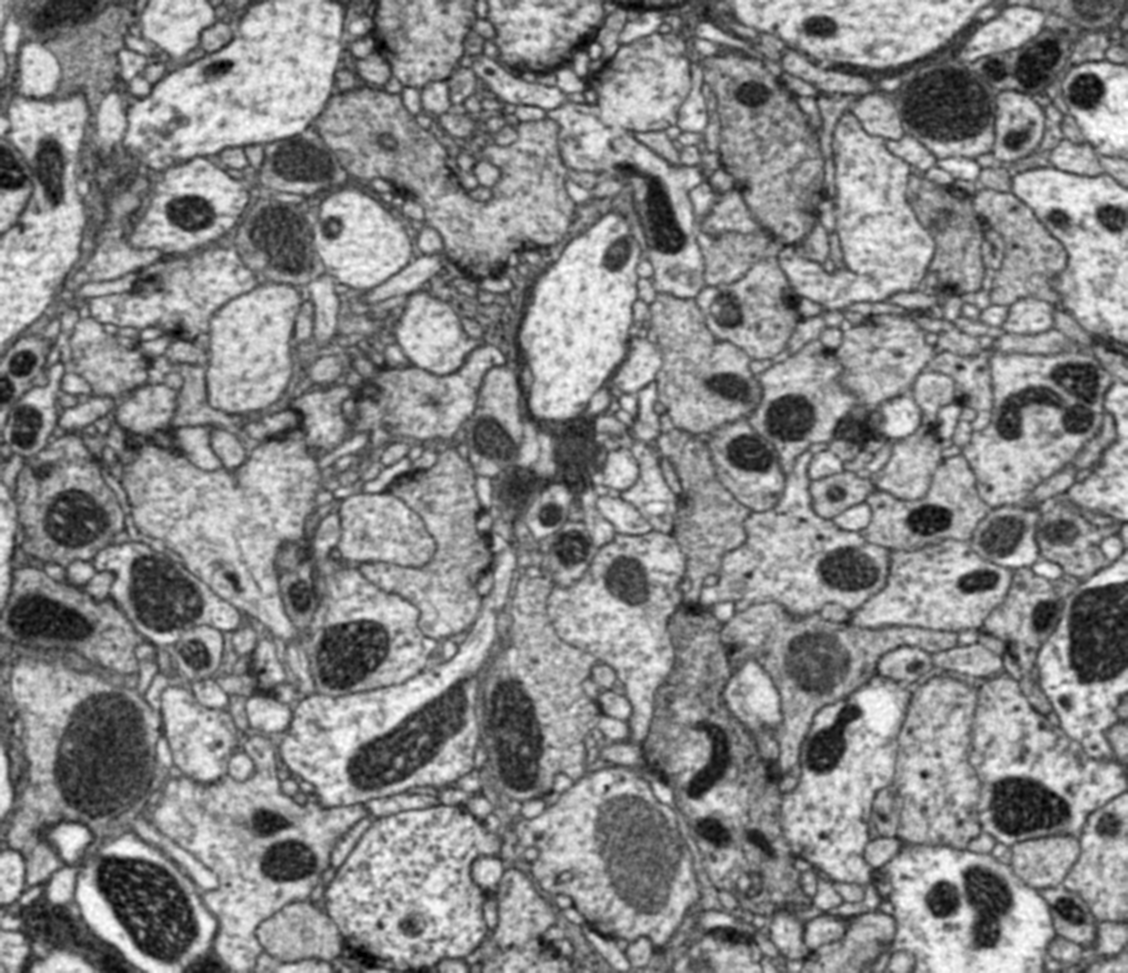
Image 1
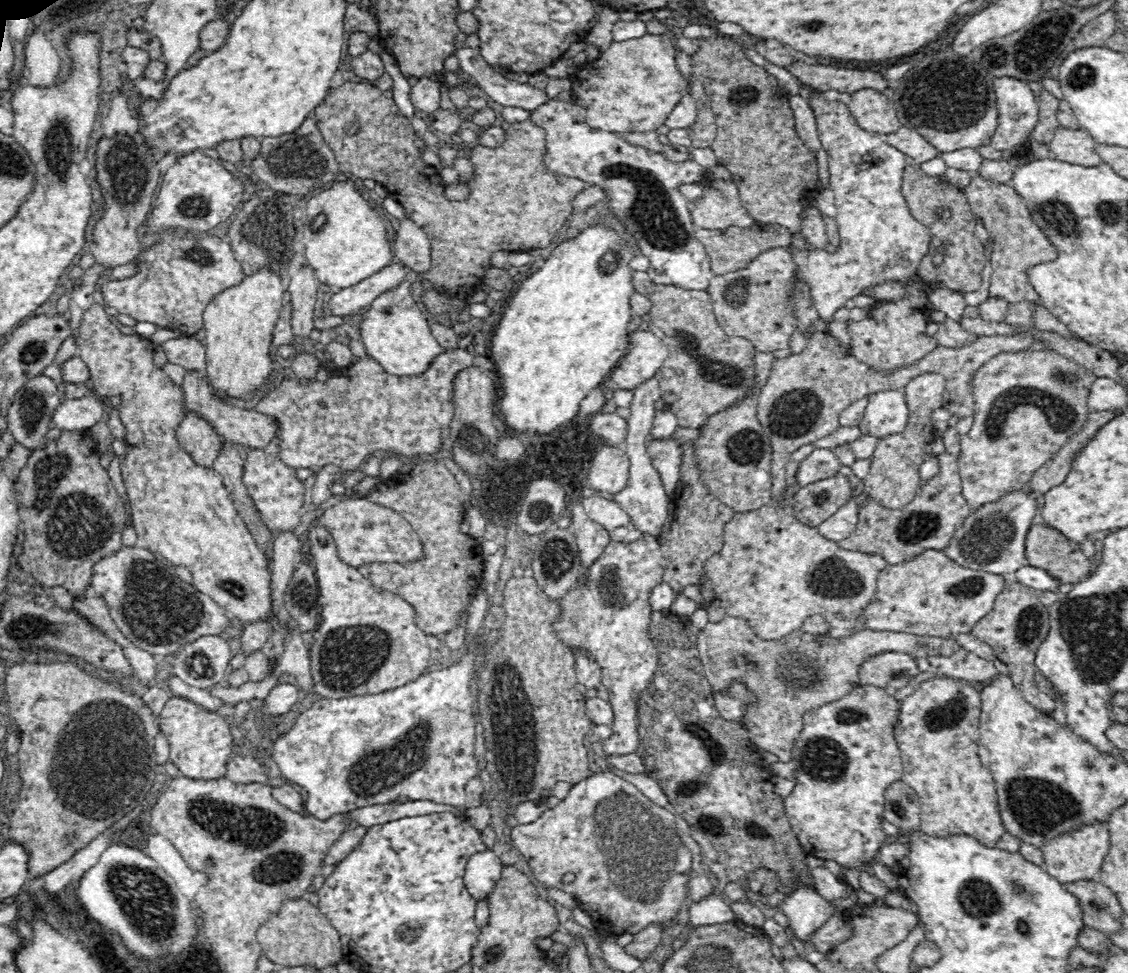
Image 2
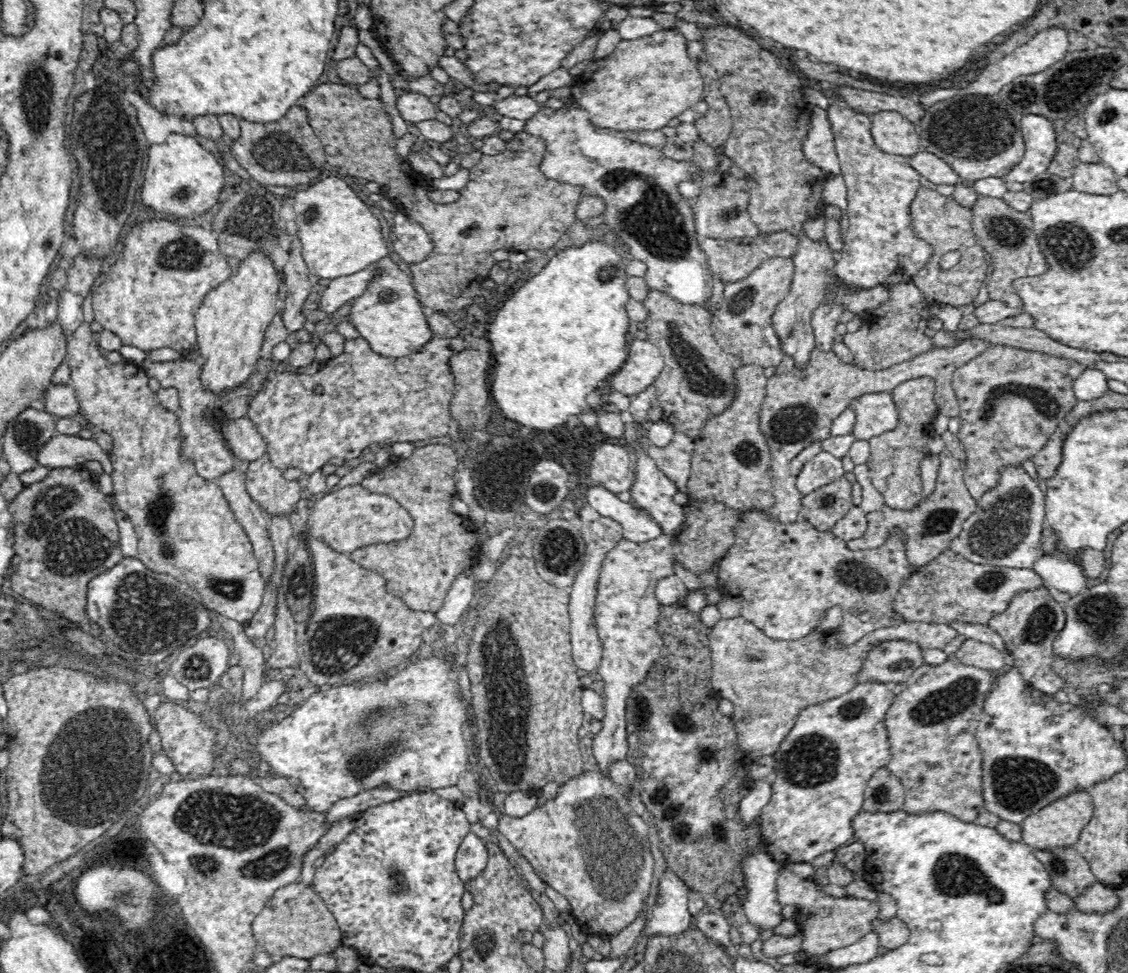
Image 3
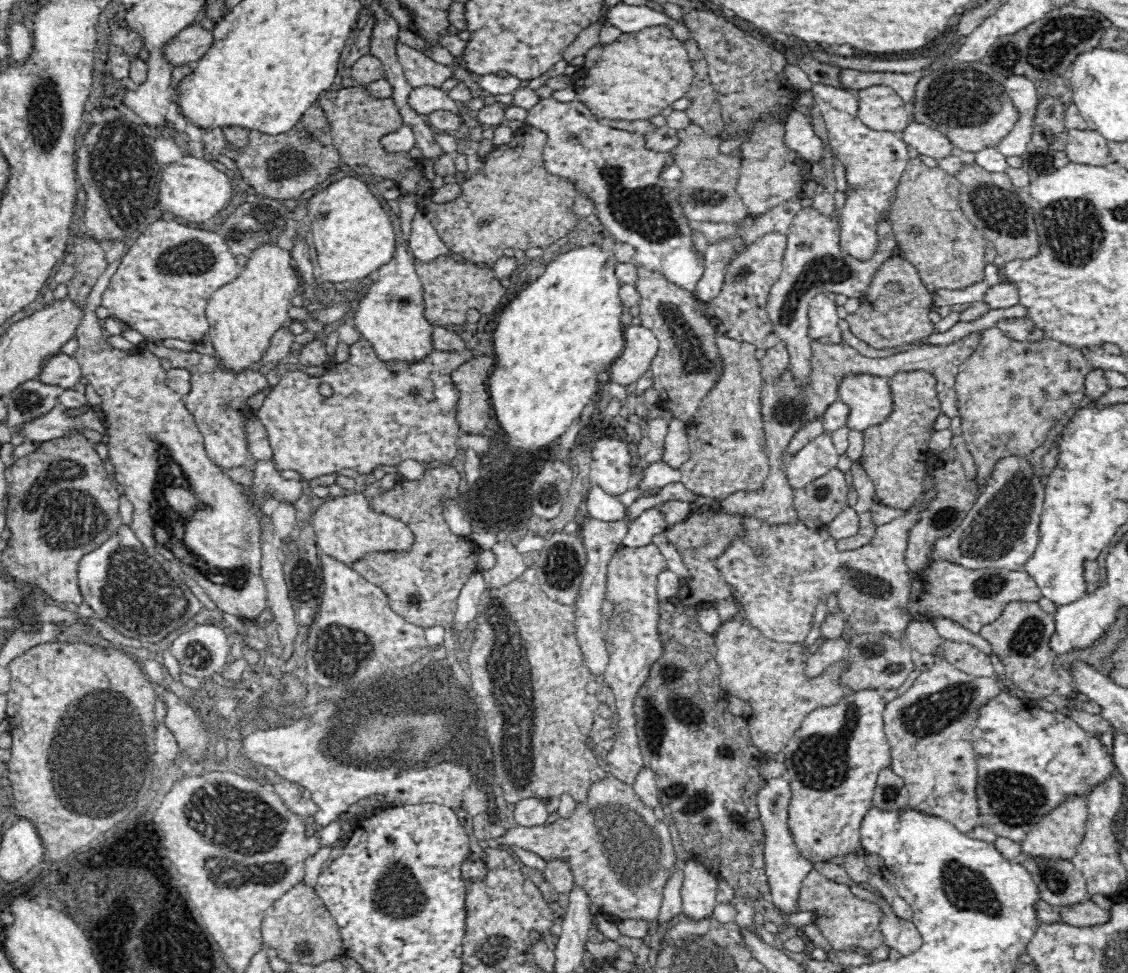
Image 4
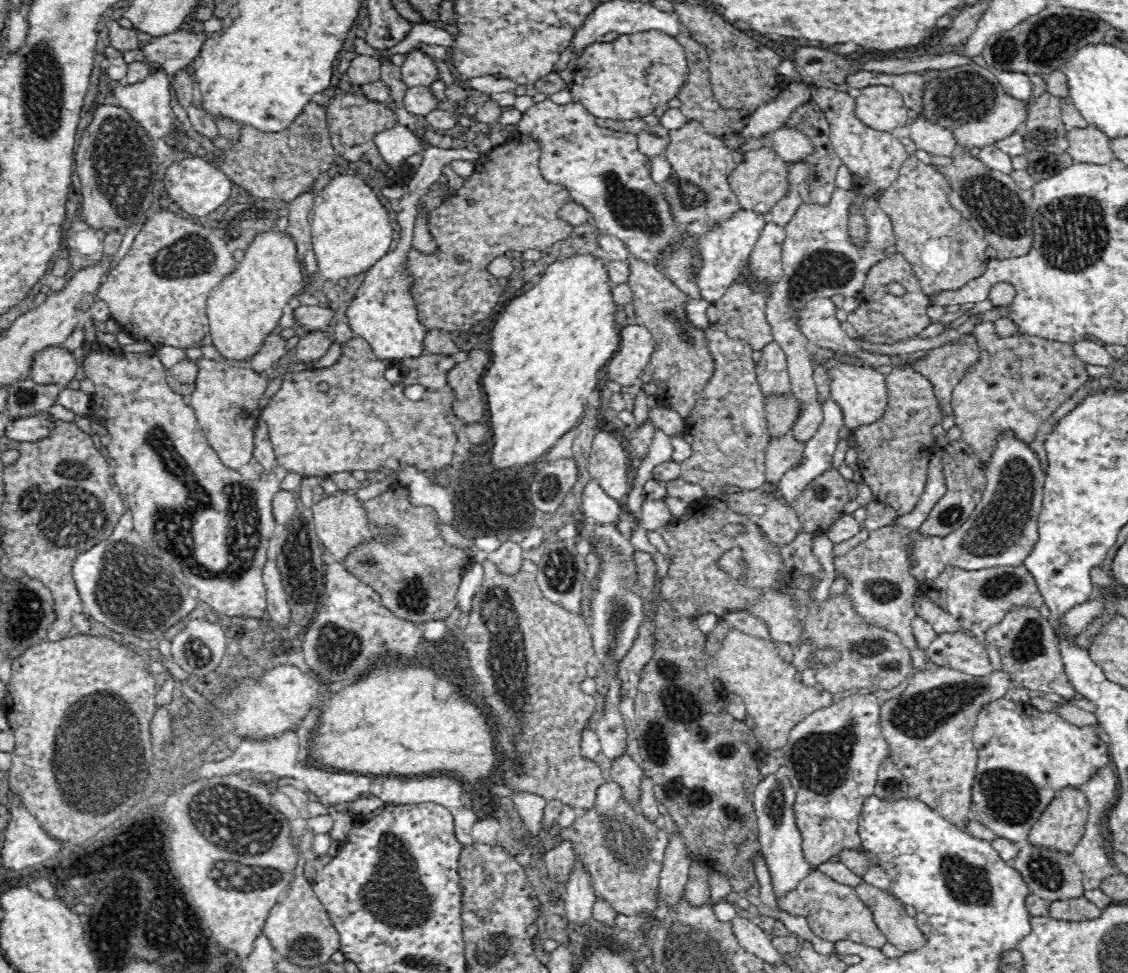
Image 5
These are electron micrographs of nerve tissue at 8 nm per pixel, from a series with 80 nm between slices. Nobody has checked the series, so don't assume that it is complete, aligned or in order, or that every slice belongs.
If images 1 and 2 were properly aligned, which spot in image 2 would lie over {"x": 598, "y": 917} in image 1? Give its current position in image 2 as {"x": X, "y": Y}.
{"x": 599, "y": 918}

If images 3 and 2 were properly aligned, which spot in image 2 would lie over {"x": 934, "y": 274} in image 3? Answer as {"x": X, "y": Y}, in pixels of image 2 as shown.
{"x": 933, "y": 260}

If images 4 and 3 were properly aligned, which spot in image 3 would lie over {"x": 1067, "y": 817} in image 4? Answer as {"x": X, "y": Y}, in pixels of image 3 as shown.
{"x": 1070, "y": 800}

